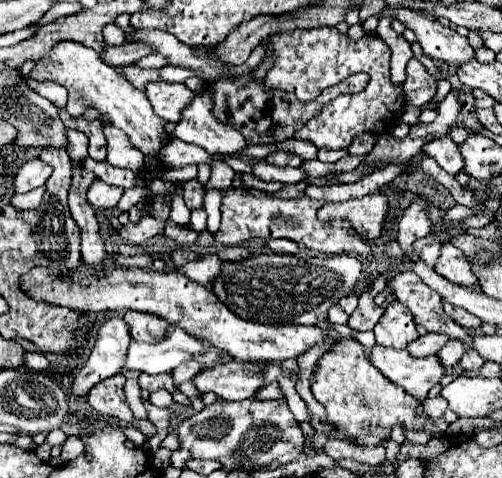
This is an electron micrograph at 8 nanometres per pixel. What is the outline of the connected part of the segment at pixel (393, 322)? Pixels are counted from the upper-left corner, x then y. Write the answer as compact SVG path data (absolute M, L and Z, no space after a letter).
M393 299L387 305L383 317L379 319L373 331L379 345L395 347L395 349L405 349L407 343L419 337L413 315L409 315L407 307L403 303L397 303L397 299Z

